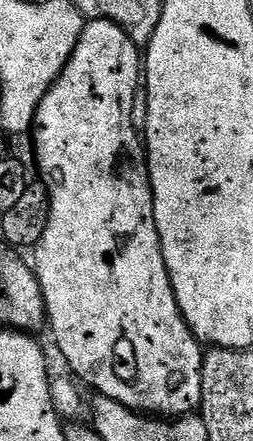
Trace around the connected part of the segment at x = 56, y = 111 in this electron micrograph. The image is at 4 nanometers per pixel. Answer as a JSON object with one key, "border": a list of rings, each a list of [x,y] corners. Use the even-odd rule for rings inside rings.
{"border":[[[89,21],[81,33],[79,43],[75,47],[69,62],[63,67],[57,81],[47,91],[47,95],[39,103],[37,118],[31,130],[35,169],[41,172],[39,181],[45,185],[49,193],[49,222],[42,238],[32,250],[32,268],[35,270],[43,299],[45,300],[45,316],[48,328],[53,328],[53,341],[61,352],[63,360],[69,364],[68,372],[78,382],[90,385],[100,396],[115,399],[115,403],[123,403],[123,407],[135,409],[138,413],[156,415],[161,419],[176,419],[196,414],[201,407],[203,395],[203,363],[205,353],[202,342],[189,329],[183,319],[179,303],[175,299],[175,291],[171,287],[171,279],[167,271],[167,263],[163,259],[159,231],[155,227],[155,207],[153,192],[149,182],[149,166],[147,154],[143,148],[142,138],[135,127],[131,127],[131,107],[135,107],[135,95],[143,81],[143,53],[125,31],[110,21]]]}

